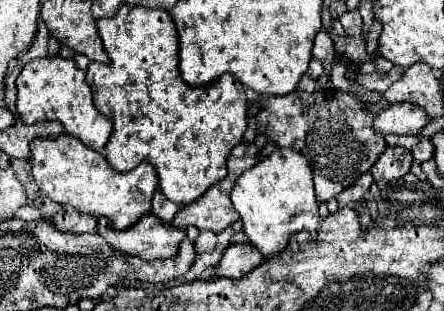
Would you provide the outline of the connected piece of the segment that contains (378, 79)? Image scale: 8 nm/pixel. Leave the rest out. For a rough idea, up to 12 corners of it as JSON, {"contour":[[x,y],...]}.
{"contour":[[404,68],[358,74],[356,82],[368,90],[384,92],[402,76]]}

